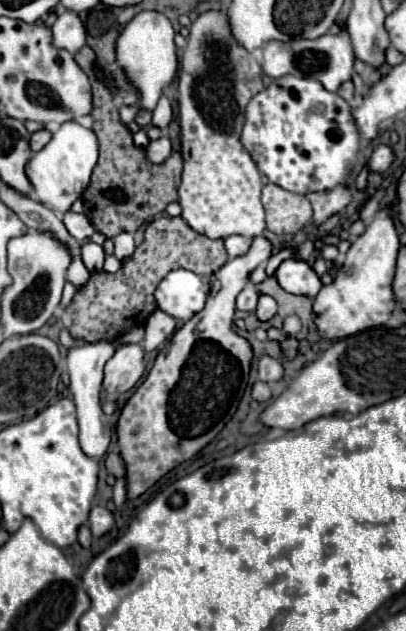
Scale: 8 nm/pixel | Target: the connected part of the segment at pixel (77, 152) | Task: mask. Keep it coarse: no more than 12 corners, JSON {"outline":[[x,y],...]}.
{"outline":[[66,121],[26,173],[66,213],[88,187],[98,137]]}

